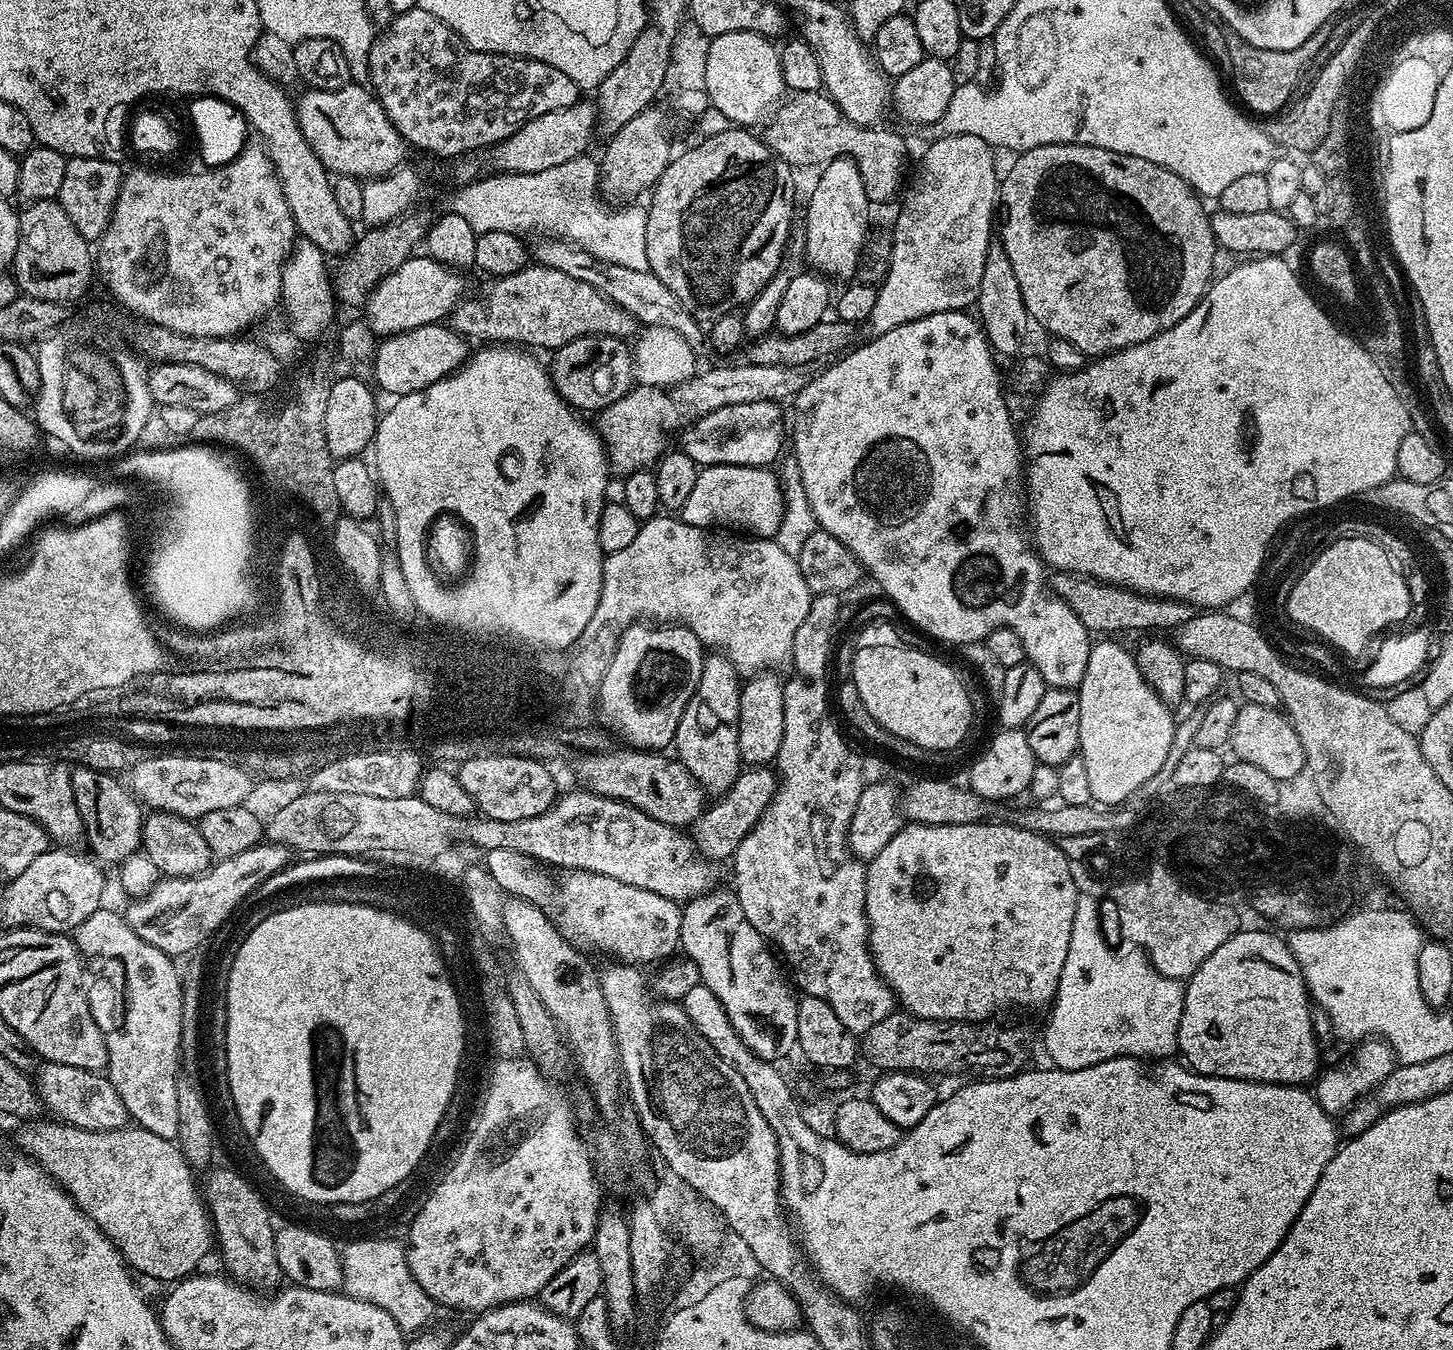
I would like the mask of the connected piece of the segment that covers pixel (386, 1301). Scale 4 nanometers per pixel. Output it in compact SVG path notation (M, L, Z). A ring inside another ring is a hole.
M352 1240L343 1245L342 1259L344 1262L343 1291L349 1296L374 1302L374 1306L382 1306L394 1322L406 1334L416 1334L427 1325L427 1320L438 1311L437 1305L418 1286L414 1274L410 1274L408 1254L405 1245L399 1240Z

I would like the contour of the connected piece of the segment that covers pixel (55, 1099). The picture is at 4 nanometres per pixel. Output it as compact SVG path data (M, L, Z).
M47 1062L39 1066L40 1073L35 1073L34 1076L36 1090L40 1094L40 1101L44 1103L45 1109L55 1119L78 1126L82 1130L95 1132L129 1127L130 1117L126 1106L123 1105L117 1090L108 1081L107 1075L100 1072L87 1072L85 1068L78 1066L62 1066Z

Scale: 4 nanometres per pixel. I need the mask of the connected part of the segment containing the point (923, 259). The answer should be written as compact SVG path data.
M974 134L943 136L929 148L923 149L920 169L912 180L912 189L908 188L903 193L904 205L896 216L896 229L890 232L892 261L889 272L879 285L878 302L866 321L866 328L869 328L872 336L881 336L886 334L886 330L894 330L894 326L902 326L930 314L959 312L975 305L978 290L982 286L986 254L994 236L992 215L998 212L1000 180L998 172L996 176L996 160L992 155L992 145Z

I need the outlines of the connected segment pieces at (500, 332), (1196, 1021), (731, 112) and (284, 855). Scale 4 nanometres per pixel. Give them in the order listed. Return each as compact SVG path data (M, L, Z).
M532 262L514 274L493 279L473 296L472 293L465 295L452 311L450 327L469 342L511 342L533 349L557 350L579 336L593 333L635 337L638 321L589 283L578 281L561 270Z
M1241 930L1235 932L1194 974L1189 976L1182 988L1182 1016L1178 1022L1178 1042L1176 1047L1183 1063L1191 1068L1193 1072L1200 1072L1203 1076L1217 1076L1218 1078L1234 1078L1235 1080L1253 1080L1259 1084L1295 1084L1297 1086L1307 1085L1317 1079L1321 1071L1320 1048L1316 1045L1316 1032L1312 1029L1312 1008L1308 986L1304 982L1304 975L1298 966L1298 962L1292 957L1292 951L1283 939L1279 940L1272 932L1247 932Z
M731 31L711 37L706 57L706 91L710 106L738 126L754 126L764 113L769 112L783 99L786 89L782 78L779 49L769 37L754 31Z
M261 842L252 848L242 850L225 860L217 859L215 863L208 867L204 873L192 877L172 877L161 878L157 881L153 889L140 899L133 899L128 905L128 909L123 909L122 915L130 928L134 930L143 942L156 946L166 955L173 958L184 956L187 952L192 952L203 940L208 940L212 932L216 932L228 920L228 915L243 902L247 896L251 897L266 878L278 874L290 863L290 850L284 844L273 844L271 842Z

